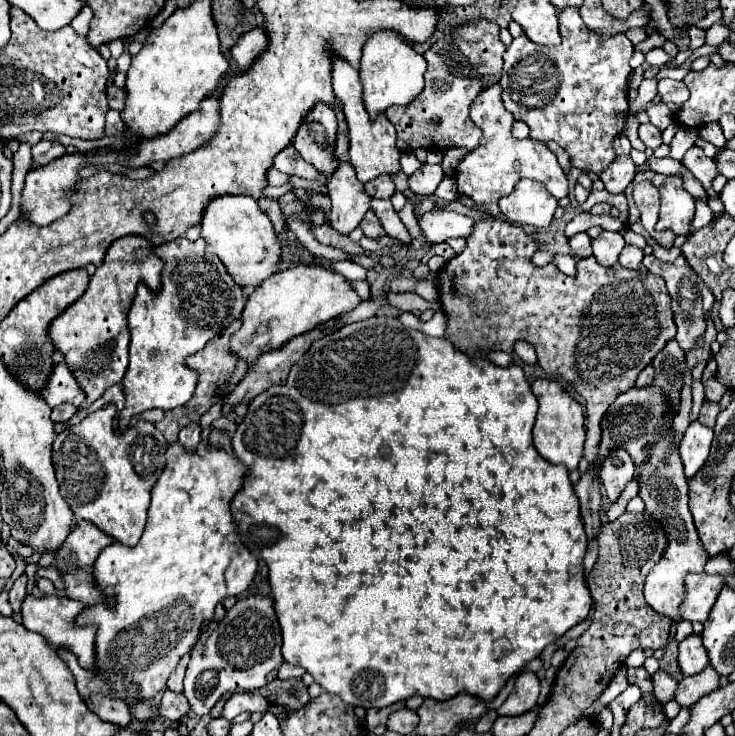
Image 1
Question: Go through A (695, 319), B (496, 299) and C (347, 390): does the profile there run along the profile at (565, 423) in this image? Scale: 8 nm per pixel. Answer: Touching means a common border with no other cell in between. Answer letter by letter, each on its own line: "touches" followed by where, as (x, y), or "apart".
A: apart
B: touches (585, 431)
C: touches (532, 434)

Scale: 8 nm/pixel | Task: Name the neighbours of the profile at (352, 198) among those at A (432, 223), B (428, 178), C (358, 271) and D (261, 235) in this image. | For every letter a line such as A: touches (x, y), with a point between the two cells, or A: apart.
A: apart
B: apart
C: apart
D: apart

